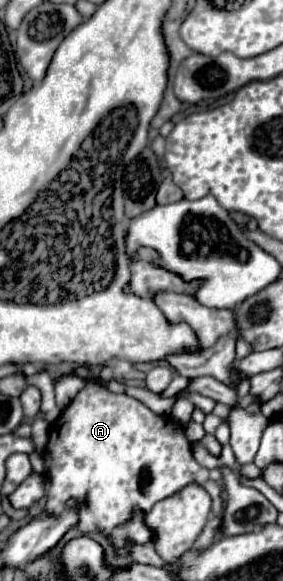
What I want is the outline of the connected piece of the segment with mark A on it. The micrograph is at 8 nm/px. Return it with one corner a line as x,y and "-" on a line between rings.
88,380
86,388
76,394
50,428
50,440
44,450
44,474
48,476
46,510
48,514
58,514
66,500
86,498
86,502
78,508
78,530
108,534
112,528
130,520
136,508
148,512
158,500
164,500
166,496
182,490
186,484
196,482
198,470
200,464
192,456
192,446
172,418
156,416
136,398
112,394
110,390

